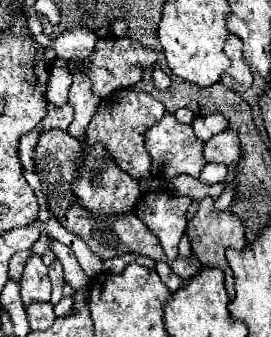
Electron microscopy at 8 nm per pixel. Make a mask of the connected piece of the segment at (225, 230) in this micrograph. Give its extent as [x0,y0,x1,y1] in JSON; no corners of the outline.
[186,197,246,297]

